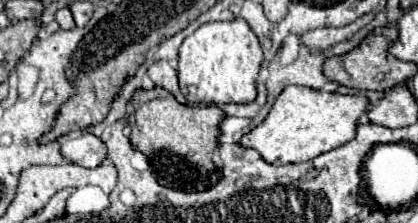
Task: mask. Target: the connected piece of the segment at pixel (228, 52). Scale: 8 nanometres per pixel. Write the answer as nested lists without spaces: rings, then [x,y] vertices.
[[[244,18],[230,22],[208,22],[202,24],[194,34],[186,36],[180,46],[178,78],[180,90],[186,100],[196,104],[248,104],[256,100],[256,78],[262,66],[262,48],[256,34]]]

